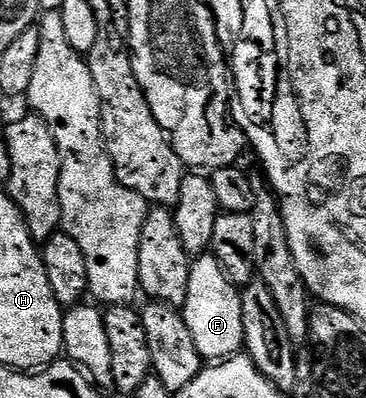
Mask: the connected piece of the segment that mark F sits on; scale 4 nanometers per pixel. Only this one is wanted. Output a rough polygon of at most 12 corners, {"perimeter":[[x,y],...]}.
{"perimeter":[[191,262],[182,312],[205,362],[244,349],[241,290]]}

